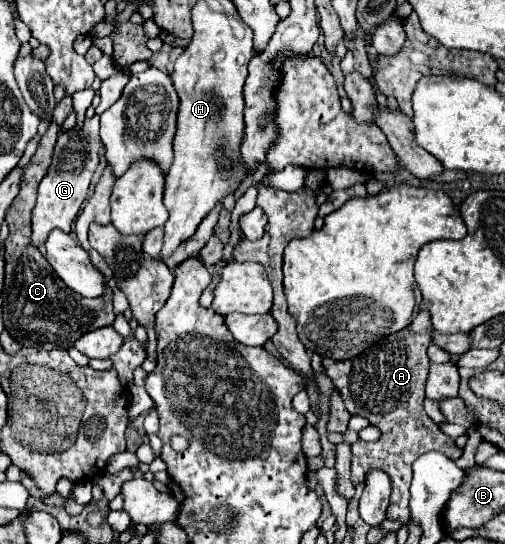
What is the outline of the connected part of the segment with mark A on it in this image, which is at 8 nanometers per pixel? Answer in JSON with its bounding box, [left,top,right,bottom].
[324,311,462,519]

